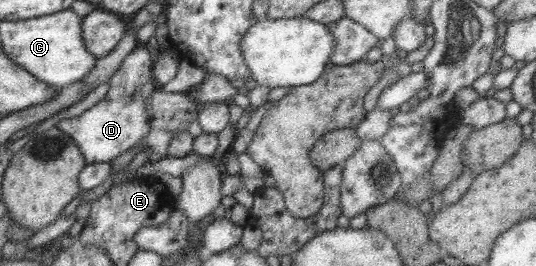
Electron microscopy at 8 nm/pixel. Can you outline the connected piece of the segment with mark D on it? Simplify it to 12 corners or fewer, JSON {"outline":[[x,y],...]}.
{"outline":[[139,43],[105,98],[55,124],[87,164],[110,163],[148,134],[161,88]]}

